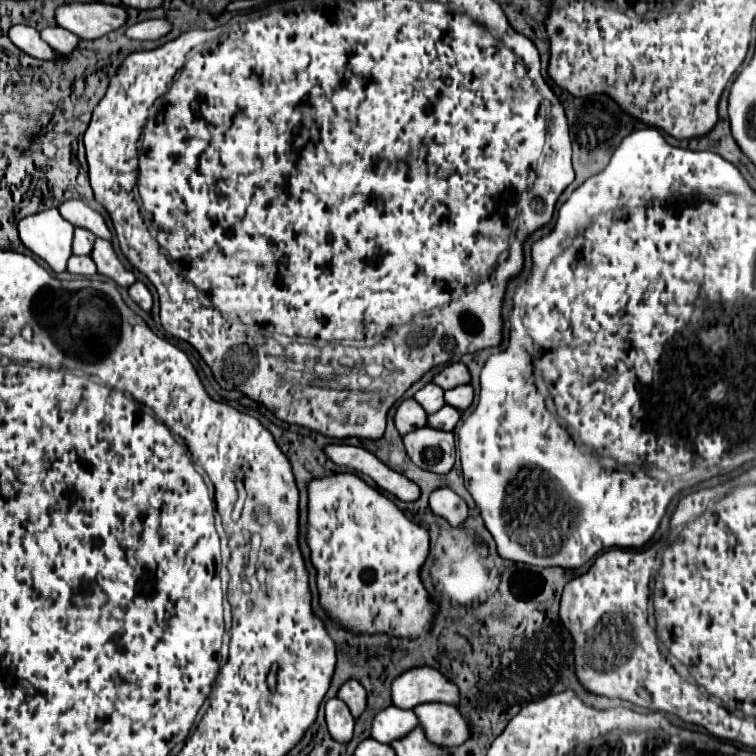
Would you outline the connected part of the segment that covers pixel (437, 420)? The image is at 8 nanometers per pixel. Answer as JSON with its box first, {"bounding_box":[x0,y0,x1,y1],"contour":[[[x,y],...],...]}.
{"bounding_box":[428,406,460,432],"contour":[[[444,406],[438,412],[434,412],[434,414],[428,416],[428,426],[436,428],[436,430],[448,430],[448,432],[452,432],[456,428],[458,420],[460,420],[460,410],[452,408],[452,406]]]}

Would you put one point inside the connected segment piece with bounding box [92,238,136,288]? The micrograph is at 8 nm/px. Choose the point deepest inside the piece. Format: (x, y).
(103, 254)

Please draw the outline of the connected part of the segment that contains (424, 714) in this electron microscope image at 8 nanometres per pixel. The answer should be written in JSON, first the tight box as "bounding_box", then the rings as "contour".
{"bounding_box":[414,704,470,748],"contour":[[[420,704],[414,708],[420,726],[426,730],[430,742],[442,748],[456,748],[470,736],[466,718],[452,704]]]}

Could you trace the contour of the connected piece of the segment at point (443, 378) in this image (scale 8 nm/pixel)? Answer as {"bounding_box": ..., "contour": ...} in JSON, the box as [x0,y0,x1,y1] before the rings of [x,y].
{"bounding_box":[434,362,470,390],"contour":[[[454,362],[454,364],[448,364],[440,374],[434,376],[434,384],[438,384],[444,390],[450,390],[462,384],[470,384],[470,372],[462,362]]]}

